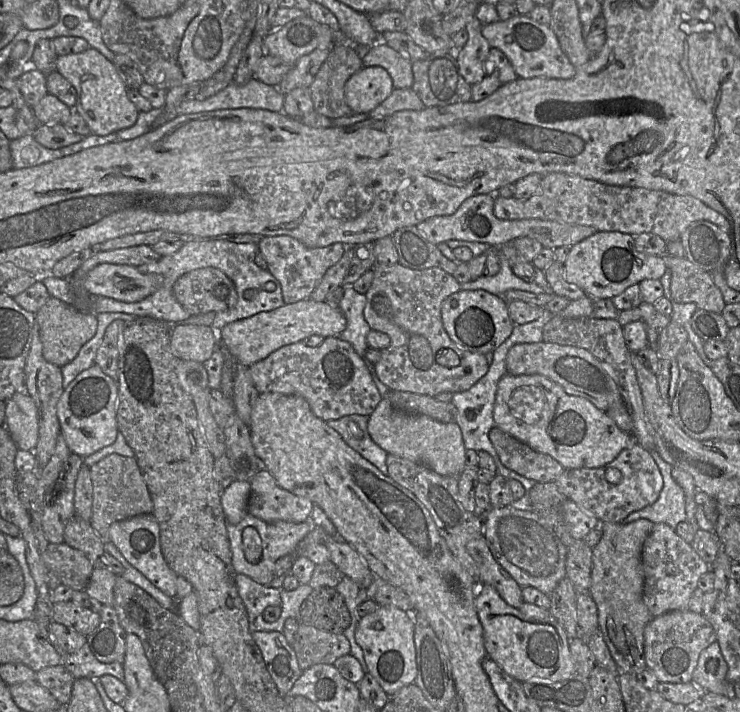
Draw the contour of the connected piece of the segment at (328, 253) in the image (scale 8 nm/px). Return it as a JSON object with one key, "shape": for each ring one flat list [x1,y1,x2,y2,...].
{"shape":[[280,235,262,237,257,247,267,263,267,270,281,286,284,303,292,304,310,298,326,271,340,260,346,246,334,243,326,247,309,248,293,237]]}

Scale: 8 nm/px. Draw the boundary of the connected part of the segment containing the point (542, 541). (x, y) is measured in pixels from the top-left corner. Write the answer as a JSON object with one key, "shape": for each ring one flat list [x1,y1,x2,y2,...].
{"shape":[[511,505,491,507,483,519,482,536,494,560,521,588,534,587,549,596,566,577,566,547,533,511,519,510]]}

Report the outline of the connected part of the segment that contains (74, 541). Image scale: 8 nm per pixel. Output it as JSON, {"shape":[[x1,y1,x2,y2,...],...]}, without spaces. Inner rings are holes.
{"shape":[[75,514,65,526,64,542,81,551,94,567,104,568,99,564,100,556,105,553,104,542,97,535,89,521]]}

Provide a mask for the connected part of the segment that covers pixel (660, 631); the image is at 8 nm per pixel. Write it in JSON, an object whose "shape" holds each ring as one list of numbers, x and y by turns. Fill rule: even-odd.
{"shape":[[675,610,653,617,644,629,644,655,647,668,659,682,692,682,700,653,717,641,716,632,702,613]]}

